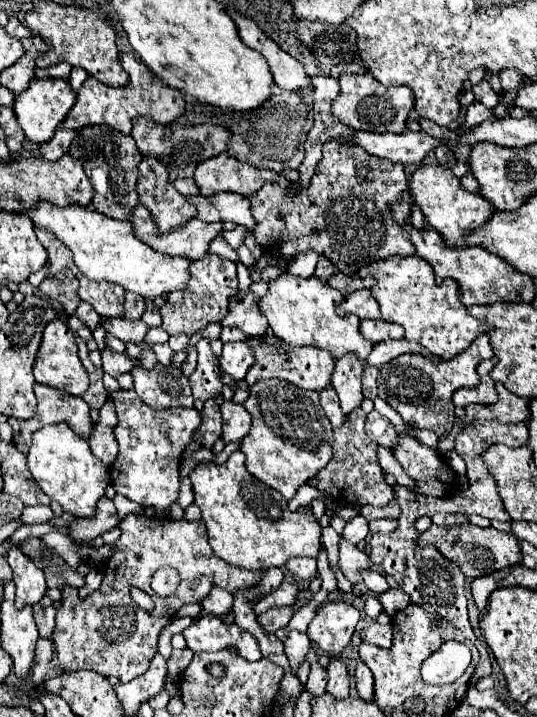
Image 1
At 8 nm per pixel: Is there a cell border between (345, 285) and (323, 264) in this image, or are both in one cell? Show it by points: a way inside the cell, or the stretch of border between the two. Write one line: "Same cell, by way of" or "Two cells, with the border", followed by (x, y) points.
Two cells, with the border (327, 284), (329, 278), (331, 276), (334, 276), (335, 274), (338, 274), (338, 272)

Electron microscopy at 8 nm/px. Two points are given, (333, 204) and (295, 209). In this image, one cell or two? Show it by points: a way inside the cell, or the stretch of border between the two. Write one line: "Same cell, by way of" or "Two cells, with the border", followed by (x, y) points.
Same cell, by way of (303, 212), (296, 208)

